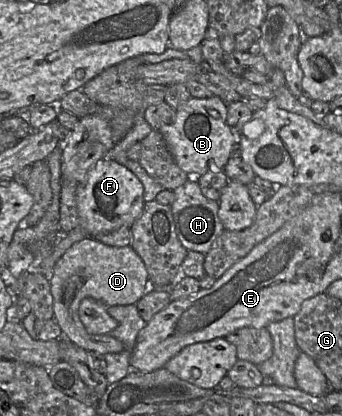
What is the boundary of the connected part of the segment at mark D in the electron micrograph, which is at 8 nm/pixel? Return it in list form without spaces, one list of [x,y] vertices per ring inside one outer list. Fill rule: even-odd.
[[[93,237],[78,241],[63,254],[53,268],[50,284],[54,319],[64,337],[89,352],[102,355],[124,351],[123,343],[108,334],[89,333],[79,317],[80,303],[91,297],[107,306],[136,304],[150,288],[146,266],[132,246],[114,247]]]

